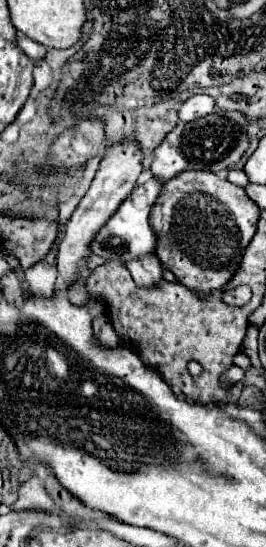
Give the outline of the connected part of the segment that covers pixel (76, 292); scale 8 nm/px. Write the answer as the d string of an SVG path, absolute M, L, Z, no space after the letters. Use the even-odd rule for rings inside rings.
M76 282L70 292L68 292L68 298L72 300L72 304L84 304L88 300L88 294L86 294L86 288L84 288L84 282Z

